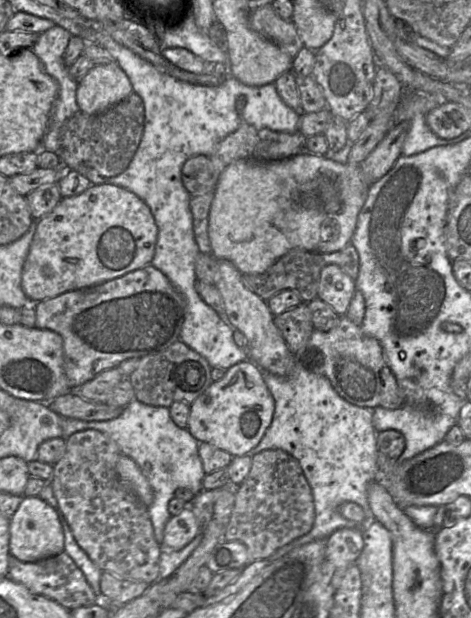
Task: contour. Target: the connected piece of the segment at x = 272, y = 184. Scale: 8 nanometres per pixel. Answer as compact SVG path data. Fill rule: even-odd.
M308 151L272 162L236 160L221 173L211 204L208 224L211 255L218 261L231 262L243 275L258 275L293 249L337 252L350 244L369 188L362 178L360 164L342 164Z

